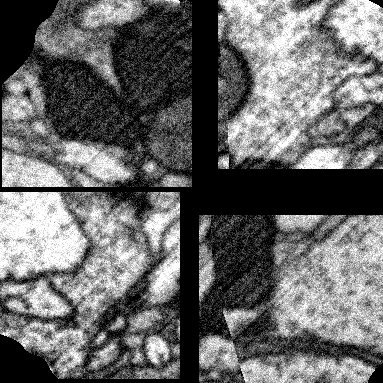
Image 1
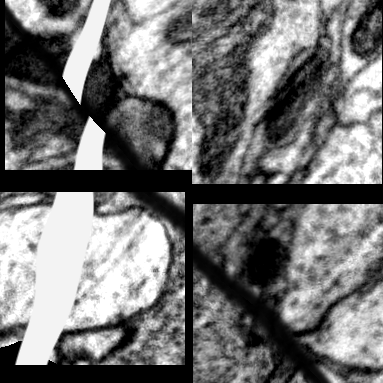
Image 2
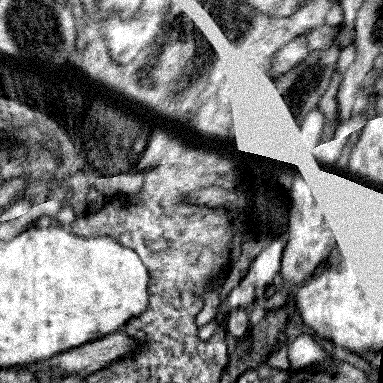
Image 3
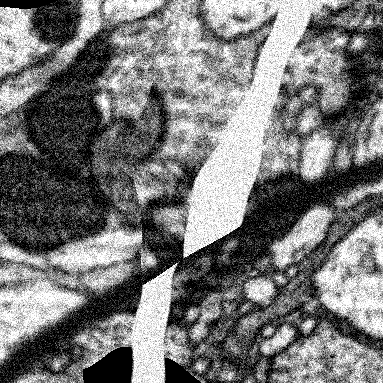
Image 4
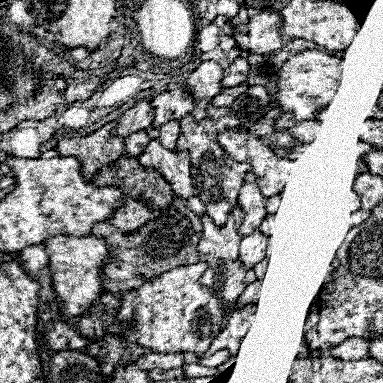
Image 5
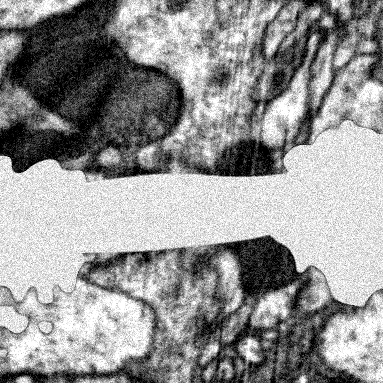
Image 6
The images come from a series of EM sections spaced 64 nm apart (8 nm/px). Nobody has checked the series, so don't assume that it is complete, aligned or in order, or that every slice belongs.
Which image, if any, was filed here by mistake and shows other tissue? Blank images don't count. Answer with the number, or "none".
5

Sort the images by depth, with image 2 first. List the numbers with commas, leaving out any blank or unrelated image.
2, 3, 6, 1, 4

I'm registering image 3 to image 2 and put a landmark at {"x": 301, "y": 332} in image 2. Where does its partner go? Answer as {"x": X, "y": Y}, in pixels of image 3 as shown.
{"x": 293, "y": 289}

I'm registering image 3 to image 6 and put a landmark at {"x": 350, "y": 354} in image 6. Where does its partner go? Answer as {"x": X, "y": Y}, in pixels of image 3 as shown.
{"x": 334, "y": 322}

